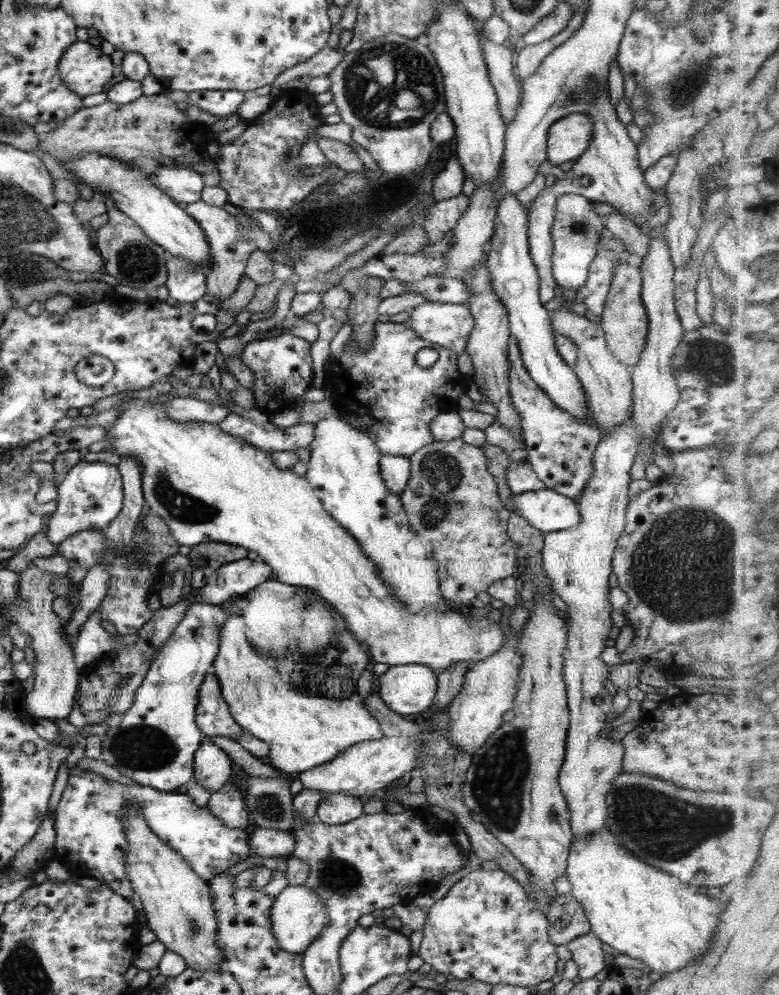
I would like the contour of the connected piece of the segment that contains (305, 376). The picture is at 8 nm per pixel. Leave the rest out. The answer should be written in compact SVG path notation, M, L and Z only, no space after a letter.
M280 332L271 338L259 337L249 342L241 353L242 362L254 373L254 387L250 389L254 395L255 407L269 416L299 403L300 397L312 386L313 369L310 351L311 343L292 333Z

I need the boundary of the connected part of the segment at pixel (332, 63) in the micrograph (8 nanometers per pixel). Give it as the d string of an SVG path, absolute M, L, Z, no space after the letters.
M329 46L324 47L306 62L301 62L292 68L286 69L284 73L276 77L274 87L281 88L295 79L303 79L314 76L328 75L344 60L345 53Z

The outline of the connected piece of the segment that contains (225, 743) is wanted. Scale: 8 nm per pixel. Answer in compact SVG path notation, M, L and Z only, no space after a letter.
M222 736L208 737L223 751L226 751L226 754L232 759L232 762L236 763L247 774L261 776L262 778L282 775L272 765L264 763L263 760L248 752L236 739Z

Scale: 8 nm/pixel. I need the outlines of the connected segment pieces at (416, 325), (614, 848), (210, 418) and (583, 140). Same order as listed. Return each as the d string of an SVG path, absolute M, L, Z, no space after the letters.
M426 301L412 308L410 314L406 324L421 339L453 350L457 357L465 352L475 325L467 304Z
M609 828L595 830L588 840L573 840L567 858L565 876L572 884L569 892L582 906L586 913L591 932L604 944L612 946L618 952L646 963L654 977L661 977L693 963L699 956L707 953L712 940L712 932L718 922L720 912L726 908L720 902L718 894L706 890L706 894L697 893L694 887L668 876L650 865L633 852L630 852L616 840Z
M192 397L176 398L164 404L167 415L180 422L217 424L231 413L226 405L212 404L212 402Z
M575 113L554 122L548 129L547 160L550 164L568 166L575 162L590 145L593 128L590 116Z

